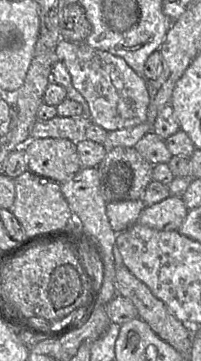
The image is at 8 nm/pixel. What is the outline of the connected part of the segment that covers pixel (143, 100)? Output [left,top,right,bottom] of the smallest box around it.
[55,39,150,131]

